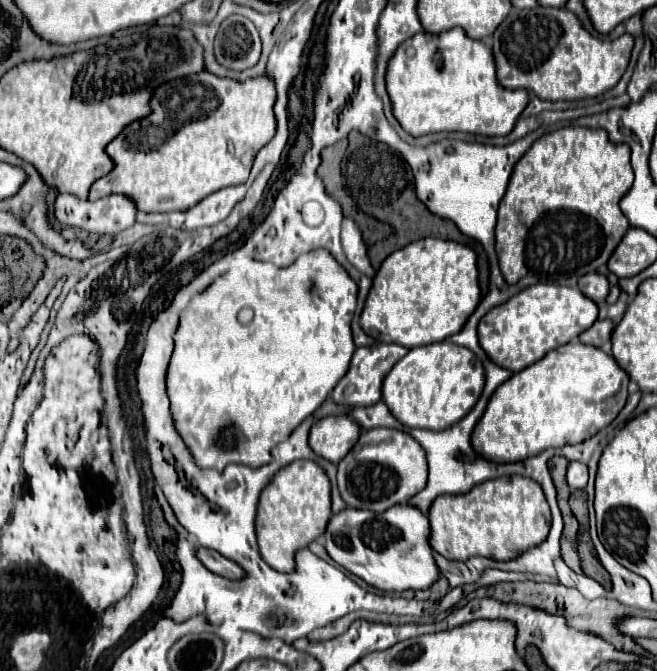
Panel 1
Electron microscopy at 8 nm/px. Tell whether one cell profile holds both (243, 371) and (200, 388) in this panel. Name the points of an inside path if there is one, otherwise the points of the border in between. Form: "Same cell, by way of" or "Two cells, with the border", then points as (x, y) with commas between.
Same cell, by way of (235, 358)

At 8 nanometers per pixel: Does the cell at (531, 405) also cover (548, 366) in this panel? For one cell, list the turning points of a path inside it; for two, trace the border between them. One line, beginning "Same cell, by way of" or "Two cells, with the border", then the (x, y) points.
Same cell, by way of (538, 385)

